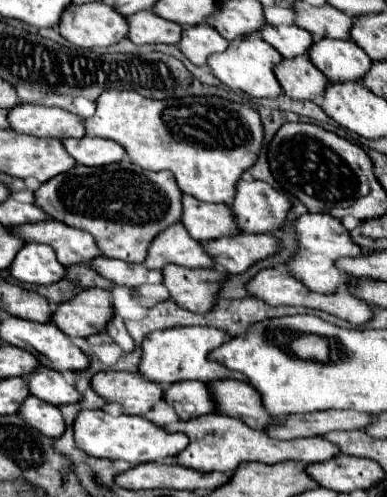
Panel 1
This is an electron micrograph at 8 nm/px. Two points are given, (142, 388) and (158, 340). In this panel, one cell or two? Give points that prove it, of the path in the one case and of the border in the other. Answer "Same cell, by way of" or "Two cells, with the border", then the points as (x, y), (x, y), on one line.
Two cells, with the border (138, 372), (143, 377), (146, 377), (151, 381), (156, 381), (157, 383), (160, 383), (164, 388), (166, 388)

